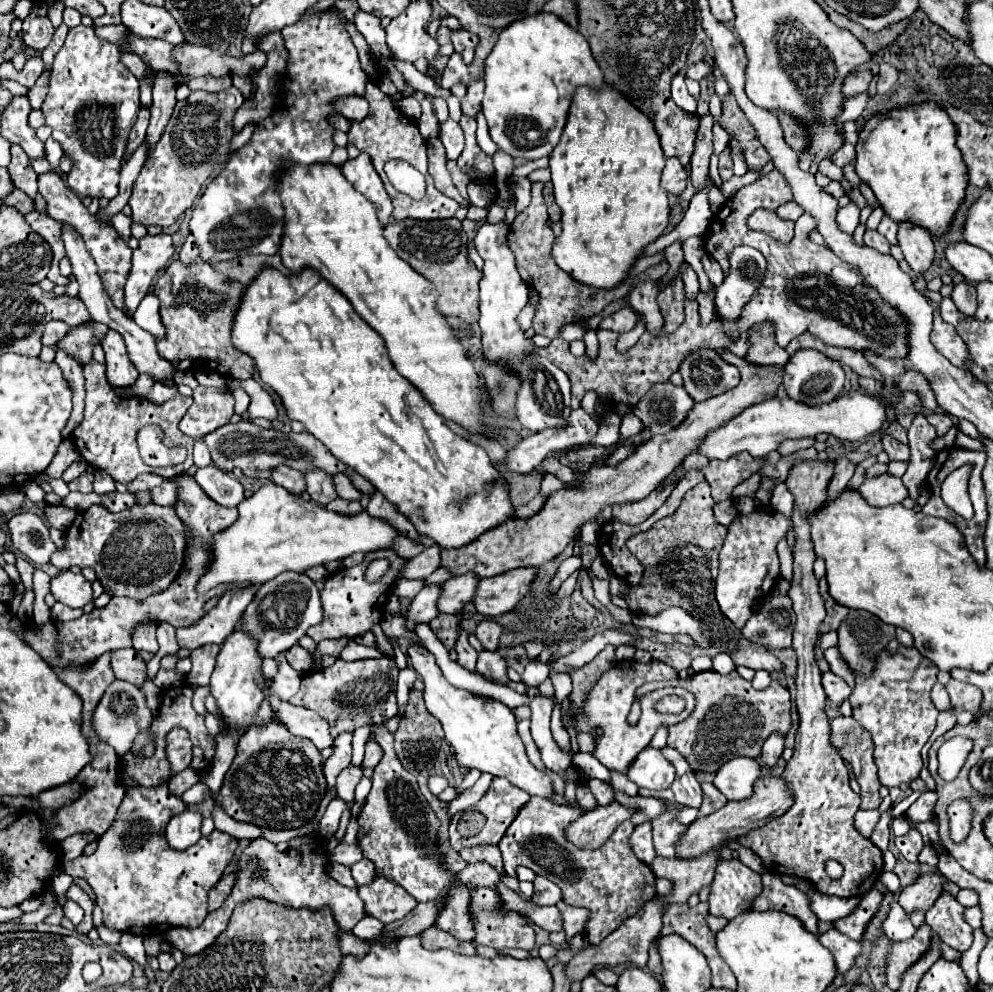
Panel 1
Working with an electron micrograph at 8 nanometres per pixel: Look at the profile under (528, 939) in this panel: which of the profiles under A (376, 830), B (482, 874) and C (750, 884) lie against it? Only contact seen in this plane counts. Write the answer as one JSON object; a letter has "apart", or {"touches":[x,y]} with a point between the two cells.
{"A":{"touches":[470,917]},"B":{"touches":[482,885]},"C":"apart"}

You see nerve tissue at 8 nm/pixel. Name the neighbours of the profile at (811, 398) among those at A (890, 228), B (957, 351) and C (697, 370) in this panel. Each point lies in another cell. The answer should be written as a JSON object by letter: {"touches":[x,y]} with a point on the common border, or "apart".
{"A":"apart","B":"apart","C":"apart"}

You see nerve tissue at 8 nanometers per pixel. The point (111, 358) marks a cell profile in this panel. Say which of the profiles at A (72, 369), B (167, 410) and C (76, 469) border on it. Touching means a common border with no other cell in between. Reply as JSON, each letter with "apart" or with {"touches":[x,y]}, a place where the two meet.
{"A":"apart","B":{"touches":[106,377]},"C":"apart"}

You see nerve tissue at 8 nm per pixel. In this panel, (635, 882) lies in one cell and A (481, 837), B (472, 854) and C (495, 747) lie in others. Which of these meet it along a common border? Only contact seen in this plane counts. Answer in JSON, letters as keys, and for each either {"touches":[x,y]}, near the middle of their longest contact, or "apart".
{"A":{"touches":[514,818]},"B":{"touches":[501,858]},"C":{"touches":[538,795]}}

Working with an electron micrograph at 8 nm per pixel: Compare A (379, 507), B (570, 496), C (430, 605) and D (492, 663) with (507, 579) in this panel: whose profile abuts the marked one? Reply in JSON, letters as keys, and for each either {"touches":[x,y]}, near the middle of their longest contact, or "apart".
{"A":"apart","B":{"touches":[508,570]},"C":"apart","D":"apart"}

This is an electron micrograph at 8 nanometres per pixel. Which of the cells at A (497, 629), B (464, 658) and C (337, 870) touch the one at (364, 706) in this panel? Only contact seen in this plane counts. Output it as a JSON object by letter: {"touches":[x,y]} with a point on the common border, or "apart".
{"A":"apart","B":"apart","C":"apart"}

